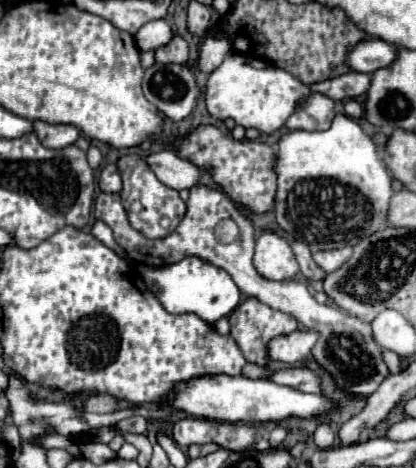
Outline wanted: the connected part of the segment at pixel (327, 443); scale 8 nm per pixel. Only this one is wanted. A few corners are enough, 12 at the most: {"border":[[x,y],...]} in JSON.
{"border":[[328,423],[318,425],[314,443],[320,449],[334,445],[334,433]]}

